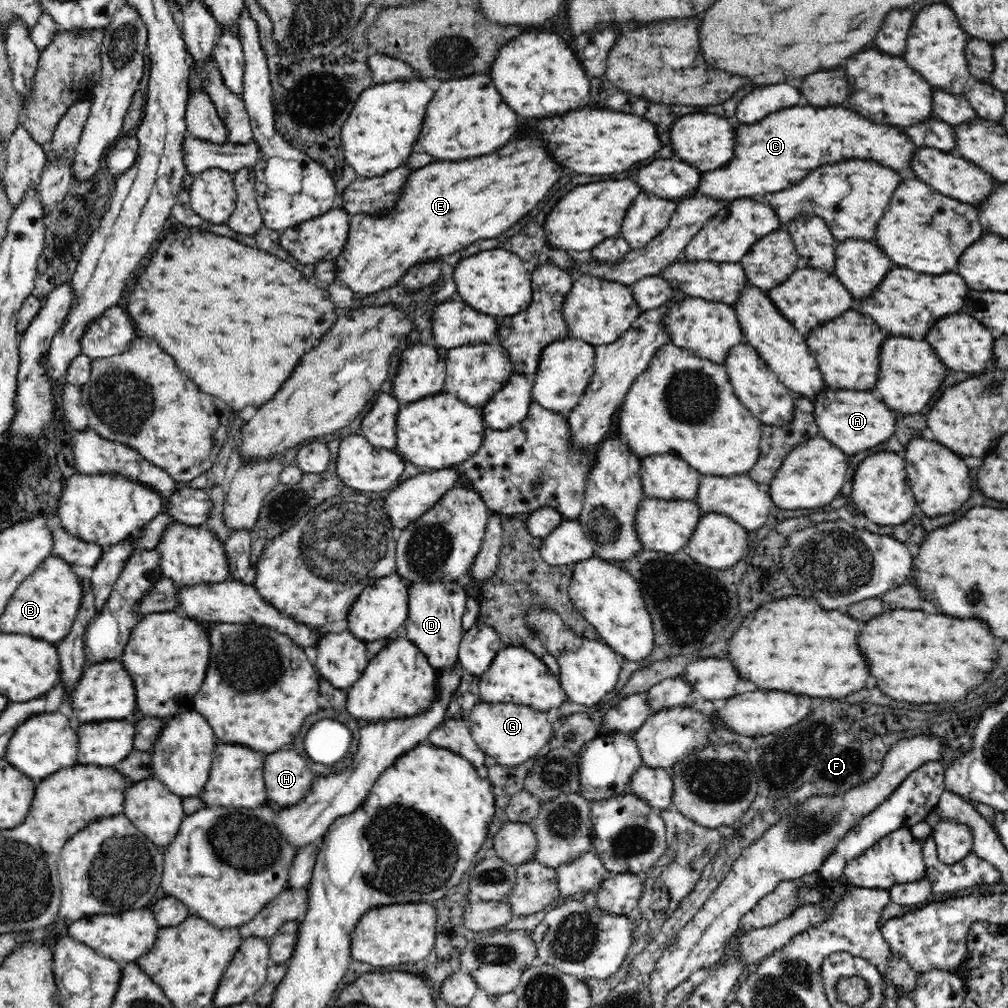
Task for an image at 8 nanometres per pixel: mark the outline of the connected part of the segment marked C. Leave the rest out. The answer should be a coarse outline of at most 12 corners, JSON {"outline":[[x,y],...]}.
{"outline":[[794,106],[734,130],[696,196],[792,188],[822,164],[874,159],[913,177],[901,128],[845,106]]}

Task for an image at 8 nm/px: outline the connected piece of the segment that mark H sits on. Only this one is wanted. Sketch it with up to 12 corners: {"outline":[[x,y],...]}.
{"outline":[[294,750],[264,758],[263,783],[276,808],[298,804],[314,778]]}

